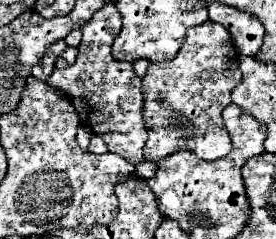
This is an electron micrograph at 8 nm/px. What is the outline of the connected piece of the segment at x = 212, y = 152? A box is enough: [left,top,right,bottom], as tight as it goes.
[142,21,240,161]

